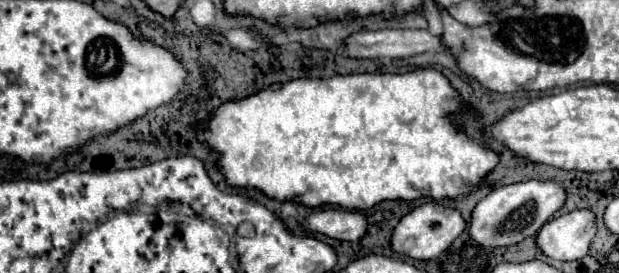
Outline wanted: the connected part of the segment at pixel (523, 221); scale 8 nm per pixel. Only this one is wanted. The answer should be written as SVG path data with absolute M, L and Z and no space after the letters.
M524 181L514 185L504 185L494 189L484 197L472 211L468 235L474 243L482 247L508 247L524 241L538 233L538 229L562 207L566 199L564 189L554 181Z

